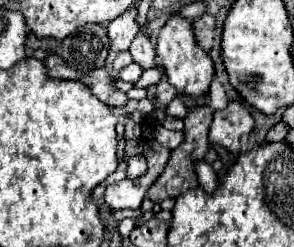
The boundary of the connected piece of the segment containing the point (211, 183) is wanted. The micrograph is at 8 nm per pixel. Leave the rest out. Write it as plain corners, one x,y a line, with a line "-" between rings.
196,160
194,166
196,166
194,170
196,170
196,176
198,176
200,186
206,192
214,192
216,190
216,184
218,184
218,174
212,170
212,166
206,160

